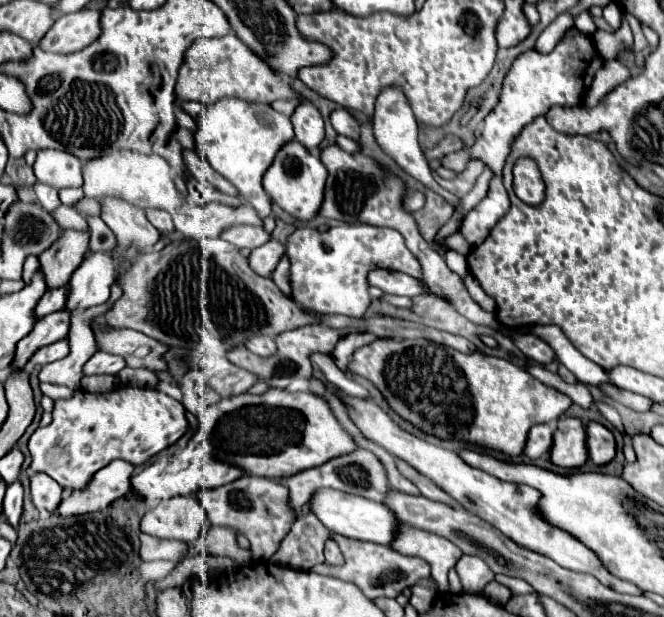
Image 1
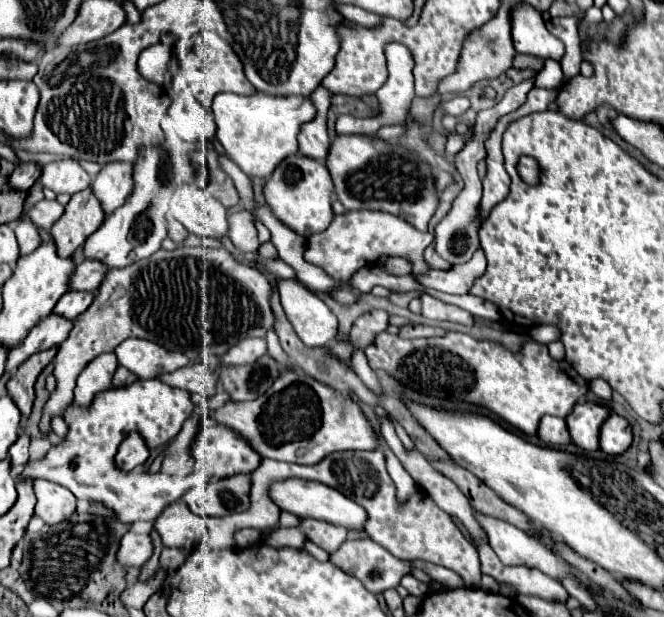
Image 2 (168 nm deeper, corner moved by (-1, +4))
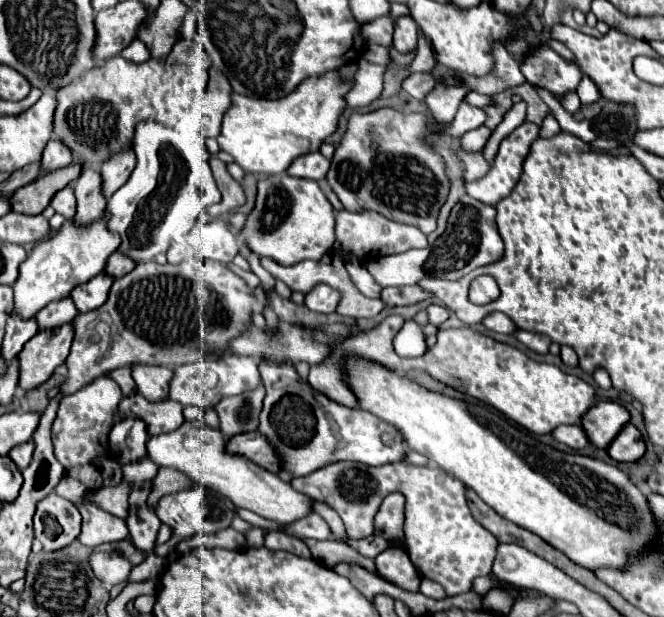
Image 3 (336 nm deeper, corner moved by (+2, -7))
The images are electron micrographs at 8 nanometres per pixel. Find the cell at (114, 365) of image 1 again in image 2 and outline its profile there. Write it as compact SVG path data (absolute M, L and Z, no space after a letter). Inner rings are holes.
M113 352L91 360L91 364L87 364L87 368L83 368L83 372L77 380L73 402L79 406L89 406L97 392L111 388L111 378L113 378L117 366L119 366L119 362Z

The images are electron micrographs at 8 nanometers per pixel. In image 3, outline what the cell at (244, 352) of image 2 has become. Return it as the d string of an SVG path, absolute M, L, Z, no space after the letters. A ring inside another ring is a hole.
M222 357L218 361L212 359L200 359L196 363L180 365L174 373L174 379L170 383L170 397L174 401L180 401L182 405L196 405L200 409L214 407L222 397L228 395L240 395L242 391L252 391L260 385L260 373L258 363L252 357Z

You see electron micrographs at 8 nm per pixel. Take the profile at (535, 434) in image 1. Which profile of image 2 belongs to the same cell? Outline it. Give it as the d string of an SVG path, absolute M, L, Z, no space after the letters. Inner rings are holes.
M543 416L543 420L539 422L537 436L545 446L561 446L571 442L565 418L557 418L557 416Z

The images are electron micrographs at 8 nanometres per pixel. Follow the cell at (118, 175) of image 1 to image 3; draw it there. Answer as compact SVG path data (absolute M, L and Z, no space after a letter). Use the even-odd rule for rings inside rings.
M212 219L210 223L198 223L188 233L188 243L196 249L200 257L218 263L232 263L232 259L240 251L236 237L230 233L228 225L222 219Z

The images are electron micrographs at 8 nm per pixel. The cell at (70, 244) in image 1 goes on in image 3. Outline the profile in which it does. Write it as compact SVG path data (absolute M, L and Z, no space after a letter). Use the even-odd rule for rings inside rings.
M86 167L74 185L74 195L78 199L78 213L74 221L92 223L100 219L106 209L106 197L102 195L102 175L94 167Z

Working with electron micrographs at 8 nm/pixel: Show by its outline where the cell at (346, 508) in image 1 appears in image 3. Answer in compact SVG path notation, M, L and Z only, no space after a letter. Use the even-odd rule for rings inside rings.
M184 421L180 429L154 435L146 441L148 457L158 467L170 467L186 477L194 479L206 489L212 489L226 499L230 499L236 507L254 511L266 519L278 521L282 525L294 523L302 519L304 515L312 513L312 499L308 495L302 495L292 489L290 483L282 481L276 473L266 471L264 467L252 463L250 459L244 459L240 455L232 455L226 451L226 437L218 431L208 427L204 421Z

